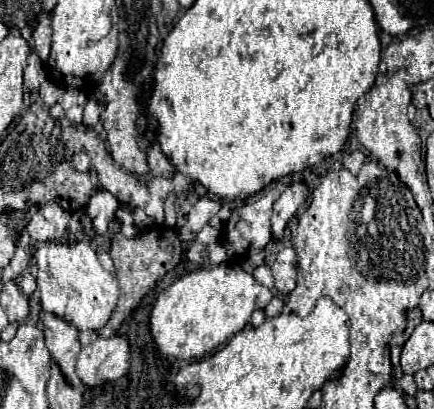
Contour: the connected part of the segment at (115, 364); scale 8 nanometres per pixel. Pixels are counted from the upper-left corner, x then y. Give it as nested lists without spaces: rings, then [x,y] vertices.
[[[121,335],[97,337],[77,357],[77,375],[85,385],[101,385],[125,375],[131,361],[129,341]]]

